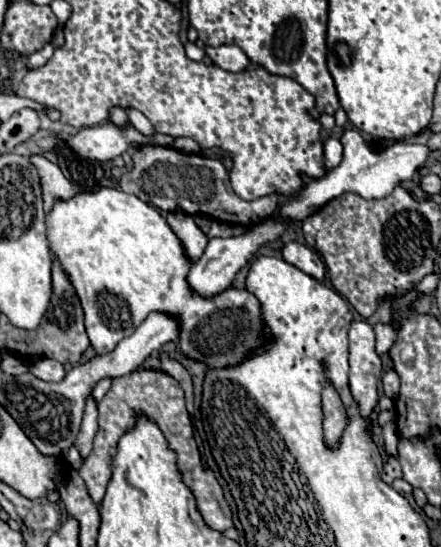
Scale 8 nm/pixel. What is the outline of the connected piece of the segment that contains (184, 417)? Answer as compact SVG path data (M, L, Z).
M133 371L129 375L115 377L111 383L111 389L99 403L99 431L93 439L93 449L91 449L89 457L83 461L83 465L79 469L79 475L83 477L83 481L87 485L87 493L93 499L93 503L99 505L105 495L105 487L109 481L109 463L111 463L111 457L115 455L115 445L117 445L119 437L127 429L131 429L131 425L135 423L135 413L147 413L151 419L155 419L159 429L163 429L163 435L167 437L171 449L177 451L183 481L187 481L189 489L195 493L199 513L203 513L203 519L207 521L207 525L211 525L211 529L217 529L217 531L225 531L225 529L233 527L233 519L223 513L219 501L213 495L213 487L219 485L215 479L215 473L211 469L205 469L201 463L197 441L193 437L191 419L185 409L183 389L179 387L179 383L173 377L169 377L163 371Z

